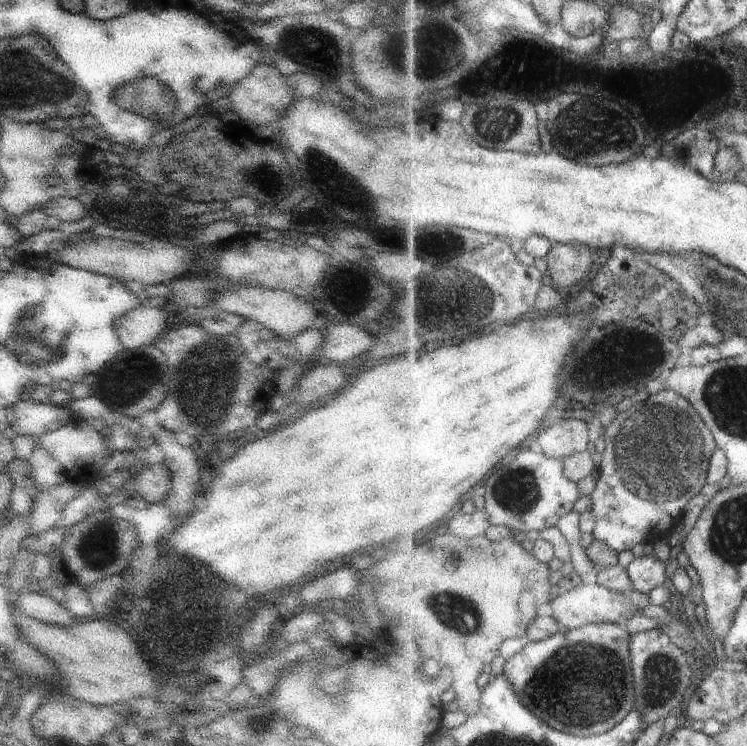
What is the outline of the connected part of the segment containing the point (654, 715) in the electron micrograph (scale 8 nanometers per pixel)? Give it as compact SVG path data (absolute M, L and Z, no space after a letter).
M662 629L647 630L631 636L631 664L635 678L635 694L637 694L637 712L643 714L646 727L665 719L675 708L687 699L691 685L692 658L674 644L669 634Z

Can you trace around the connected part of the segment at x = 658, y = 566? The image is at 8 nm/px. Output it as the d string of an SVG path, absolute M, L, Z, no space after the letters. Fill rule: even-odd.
M651 555L633 559L626 568L632 587L638 592L650 594L655 588L671 581L668 573L670 569L667 566L655 555Z

